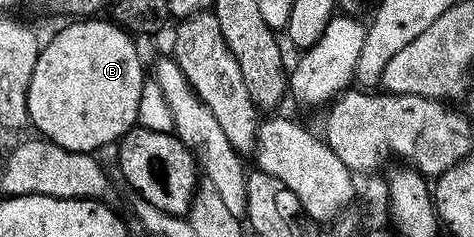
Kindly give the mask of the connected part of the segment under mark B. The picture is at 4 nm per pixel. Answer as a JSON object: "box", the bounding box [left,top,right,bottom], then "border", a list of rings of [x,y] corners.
{"box":[27,16,145,152],"border":[[[94,16],[73,20],[53,39],[42,45],[37,56],[35,72],[27,92],[27,112],[32,129],[40,137],[59,144],[68,150],[97,152],[100,146],[112,147],[128,130],[138,125],[137,113],[141,110],[141,93],[145,90],[145,70],[137,55],[137,46],[132,37],[116,22]]]}

